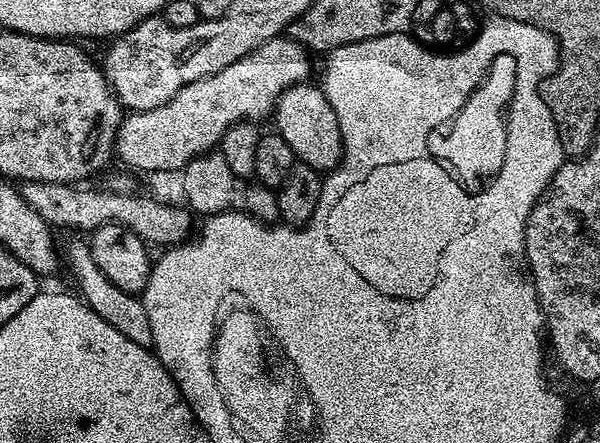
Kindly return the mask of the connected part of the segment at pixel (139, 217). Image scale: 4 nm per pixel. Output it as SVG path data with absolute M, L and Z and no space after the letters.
M26 181L24 184L20 186L20 193L31 205L31 207L35 207L35 211L39 211L39 215L43 215L43 219L47 222L47 224L51 227L56 227L58 230L61 229L86 229L86 231L92 231L94 229L98 229L99 227L103 227L104 225L122 225L123 227L127 227L131 231L135 231L135 235L139 235L141 240L148 243L150 246L153 245L161 245L160 247L172 247L175 245L181 244L183 241L190 240L191 234L195 229L195 221L193 225L193 220L195 220L194 214L190 212L188 208L182 207L180 209L177 205L168 205L165 201L156 201L153 197L137 197L134 192L132 193L111 193L106 191L104 188L101 189L81 189L85 187L78 187L76 184L70 183L68 185L64 185L63 183L47 183L46 181Z

